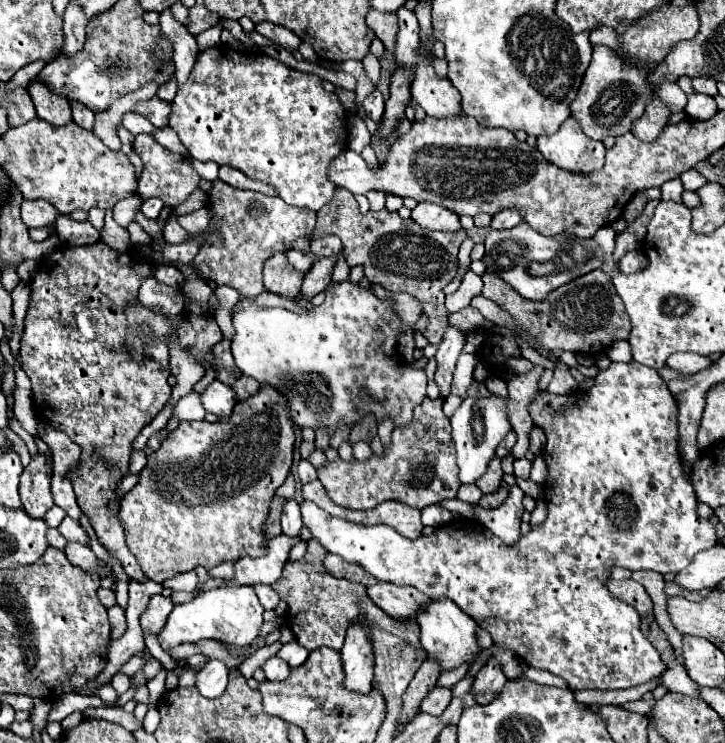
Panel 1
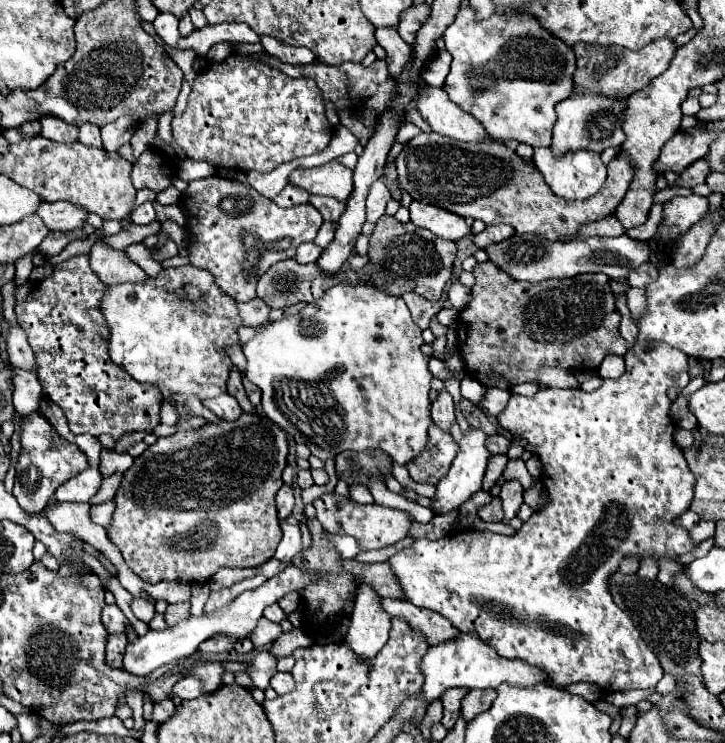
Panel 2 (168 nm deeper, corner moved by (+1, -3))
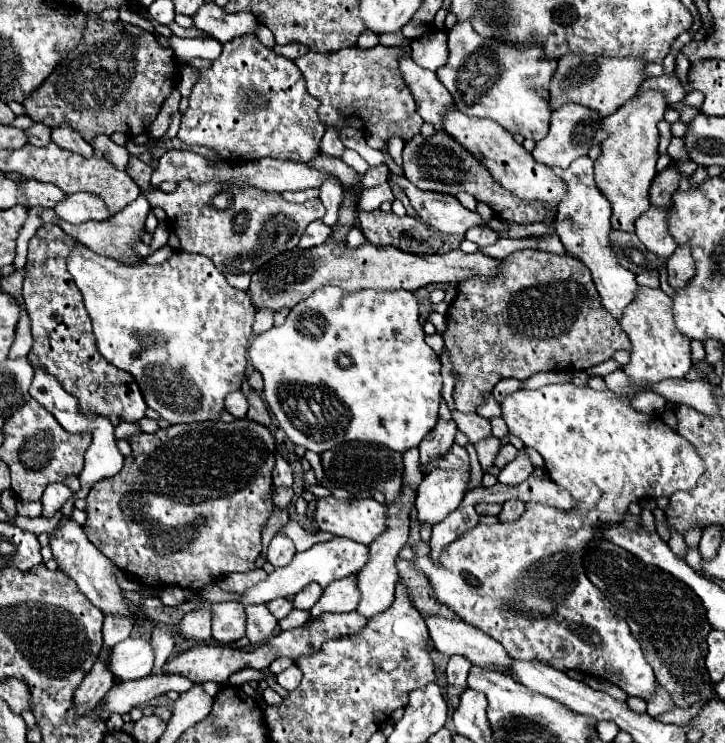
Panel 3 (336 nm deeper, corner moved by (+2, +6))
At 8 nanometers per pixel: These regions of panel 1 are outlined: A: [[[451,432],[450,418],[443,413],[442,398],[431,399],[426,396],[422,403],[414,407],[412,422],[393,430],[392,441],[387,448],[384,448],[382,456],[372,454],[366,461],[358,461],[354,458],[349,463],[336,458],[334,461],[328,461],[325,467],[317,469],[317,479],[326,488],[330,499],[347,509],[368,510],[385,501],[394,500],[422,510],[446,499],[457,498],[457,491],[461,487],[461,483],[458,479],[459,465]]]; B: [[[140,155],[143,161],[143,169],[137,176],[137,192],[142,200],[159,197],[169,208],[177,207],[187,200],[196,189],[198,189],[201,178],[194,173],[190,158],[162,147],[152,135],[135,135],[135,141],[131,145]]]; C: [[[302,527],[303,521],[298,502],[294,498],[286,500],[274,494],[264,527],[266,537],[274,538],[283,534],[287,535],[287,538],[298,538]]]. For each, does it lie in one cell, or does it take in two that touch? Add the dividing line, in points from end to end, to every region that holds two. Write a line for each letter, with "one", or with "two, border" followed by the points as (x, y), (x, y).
A: one
B: one
C: two, border (286, 500), (283, 503), (280, 515), (282, 533)

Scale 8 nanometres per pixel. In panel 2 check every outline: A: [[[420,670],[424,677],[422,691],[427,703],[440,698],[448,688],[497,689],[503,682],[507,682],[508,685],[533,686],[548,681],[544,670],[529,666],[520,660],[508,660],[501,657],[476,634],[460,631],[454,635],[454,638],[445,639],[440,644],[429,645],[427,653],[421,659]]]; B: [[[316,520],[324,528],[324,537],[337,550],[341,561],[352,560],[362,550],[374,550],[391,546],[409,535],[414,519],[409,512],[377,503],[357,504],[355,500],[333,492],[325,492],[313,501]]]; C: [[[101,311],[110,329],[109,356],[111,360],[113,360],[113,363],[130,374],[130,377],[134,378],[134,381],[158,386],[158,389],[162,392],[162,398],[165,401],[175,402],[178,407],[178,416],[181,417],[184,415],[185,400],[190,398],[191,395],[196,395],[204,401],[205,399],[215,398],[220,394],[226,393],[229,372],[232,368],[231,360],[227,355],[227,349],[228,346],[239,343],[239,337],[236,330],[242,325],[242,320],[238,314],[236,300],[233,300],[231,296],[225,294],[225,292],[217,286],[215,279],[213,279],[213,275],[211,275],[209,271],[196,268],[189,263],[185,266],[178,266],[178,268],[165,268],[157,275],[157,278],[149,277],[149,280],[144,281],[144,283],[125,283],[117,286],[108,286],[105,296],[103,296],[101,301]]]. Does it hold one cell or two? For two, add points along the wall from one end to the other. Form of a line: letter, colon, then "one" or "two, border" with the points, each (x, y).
A: one
B: two, border (324, 531), (350, 535), (357, 540), (362, 549)
C: one

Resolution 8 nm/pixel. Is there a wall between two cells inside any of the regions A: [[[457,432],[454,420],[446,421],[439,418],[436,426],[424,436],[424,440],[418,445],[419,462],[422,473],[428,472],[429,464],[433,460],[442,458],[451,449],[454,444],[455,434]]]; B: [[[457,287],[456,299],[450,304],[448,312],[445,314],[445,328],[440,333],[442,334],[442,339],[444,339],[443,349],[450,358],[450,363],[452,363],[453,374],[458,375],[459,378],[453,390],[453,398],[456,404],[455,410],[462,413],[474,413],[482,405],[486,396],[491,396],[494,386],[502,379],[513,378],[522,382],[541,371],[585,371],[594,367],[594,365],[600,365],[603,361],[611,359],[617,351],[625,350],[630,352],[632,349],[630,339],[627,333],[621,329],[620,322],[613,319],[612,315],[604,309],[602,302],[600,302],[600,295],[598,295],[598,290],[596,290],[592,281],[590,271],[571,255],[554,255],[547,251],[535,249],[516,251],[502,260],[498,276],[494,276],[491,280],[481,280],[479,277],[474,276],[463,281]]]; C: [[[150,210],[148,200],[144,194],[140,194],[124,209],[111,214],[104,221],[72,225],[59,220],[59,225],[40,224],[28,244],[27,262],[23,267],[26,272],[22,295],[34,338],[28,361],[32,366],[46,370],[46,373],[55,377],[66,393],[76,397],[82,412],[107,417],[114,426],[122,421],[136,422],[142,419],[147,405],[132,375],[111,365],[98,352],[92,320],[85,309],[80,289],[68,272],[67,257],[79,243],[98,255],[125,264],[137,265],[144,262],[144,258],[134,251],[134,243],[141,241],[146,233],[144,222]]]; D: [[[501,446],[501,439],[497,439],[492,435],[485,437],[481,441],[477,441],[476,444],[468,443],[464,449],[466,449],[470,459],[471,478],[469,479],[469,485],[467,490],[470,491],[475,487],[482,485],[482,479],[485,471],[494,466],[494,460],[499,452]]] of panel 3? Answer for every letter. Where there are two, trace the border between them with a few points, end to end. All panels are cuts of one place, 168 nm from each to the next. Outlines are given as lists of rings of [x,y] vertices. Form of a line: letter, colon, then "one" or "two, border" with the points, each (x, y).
A: one
B: one
C: two, border (59, 225), (68, 234), (78, 242)
D: two, border (474, 444), (473, 448), (478, 462), (485, 470)

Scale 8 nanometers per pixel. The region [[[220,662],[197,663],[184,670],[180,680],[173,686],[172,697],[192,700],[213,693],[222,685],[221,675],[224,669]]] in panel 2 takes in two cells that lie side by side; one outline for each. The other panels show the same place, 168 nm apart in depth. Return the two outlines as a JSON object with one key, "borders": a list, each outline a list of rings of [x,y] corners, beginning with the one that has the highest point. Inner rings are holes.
{"borders":[[[[217,661],[208,663],[200,662],[188,667],[182,674],[200,678],[202,685],[204,685],[204,692],[213,693],[214,690],[218,690],[222,685],[221,675],[224,669],[221,665]]],[[[181,674],[180,680],[173,686],[171,698],[176,696],[183,700],[192,700],[205,694],[204,685],[202,685],[200,678]]]]}

